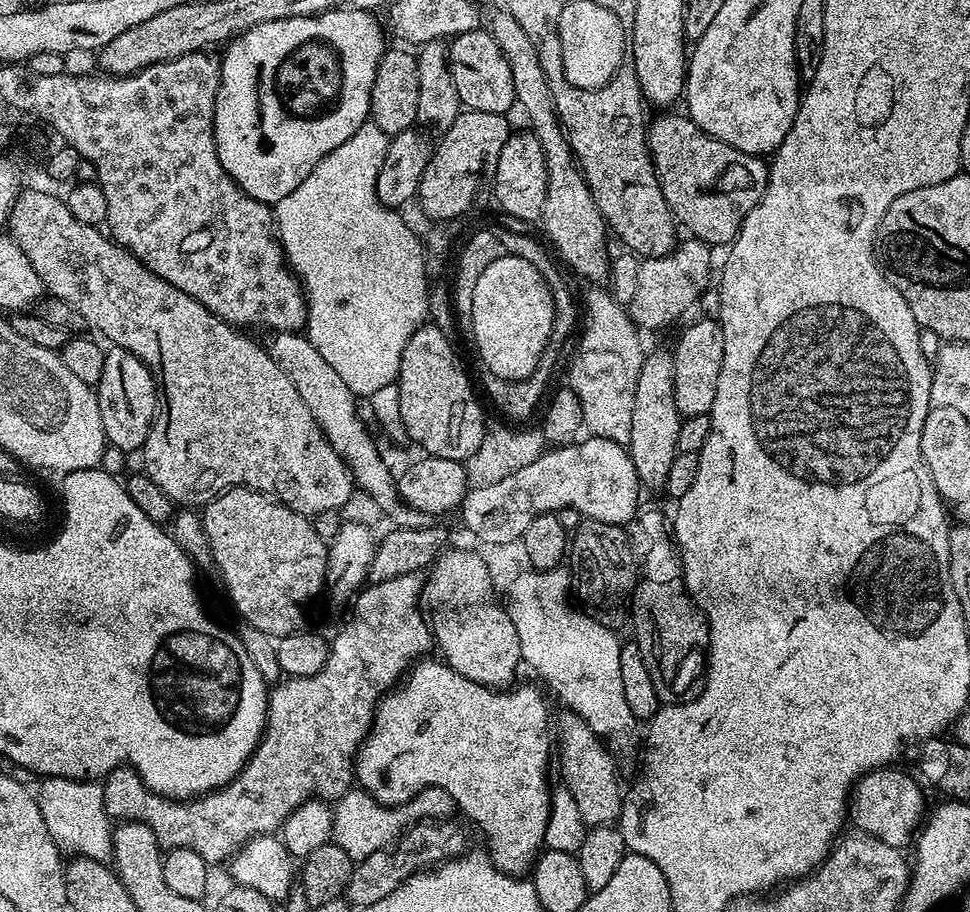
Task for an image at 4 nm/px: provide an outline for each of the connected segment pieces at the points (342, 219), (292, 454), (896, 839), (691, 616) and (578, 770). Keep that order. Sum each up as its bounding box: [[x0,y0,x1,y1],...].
[[274,122,430,398],[6,190,354,518],[850,766,925,850],[630,578,708,702],[558,710,625,828]]

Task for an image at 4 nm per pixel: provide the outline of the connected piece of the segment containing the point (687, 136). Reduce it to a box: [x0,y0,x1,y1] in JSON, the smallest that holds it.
[646,114,769,246]

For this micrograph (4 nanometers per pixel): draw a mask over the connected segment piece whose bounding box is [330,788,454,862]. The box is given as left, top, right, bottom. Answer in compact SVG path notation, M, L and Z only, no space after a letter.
M423 788L417 796L406 804L389 806L380 804L370 793L363 790L349 790L345 796L335 801L332 811L331 843L337 844L354 862L359 862L378 850L388 848L391 840L400 831L425 818L444 818L453 811L451 798L441 788Z

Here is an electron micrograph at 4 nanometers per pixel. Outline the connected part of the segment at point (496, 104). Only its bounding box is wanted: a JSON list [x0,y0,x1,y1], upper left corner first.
[448,31,516,113]

